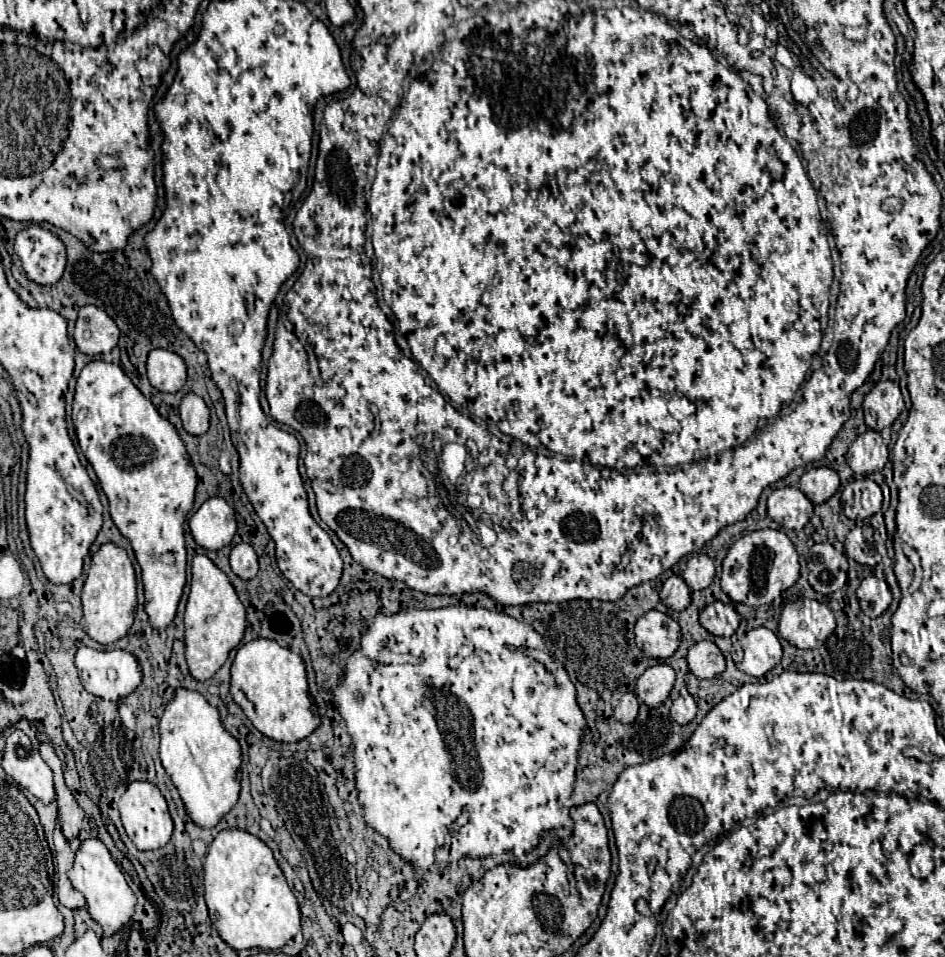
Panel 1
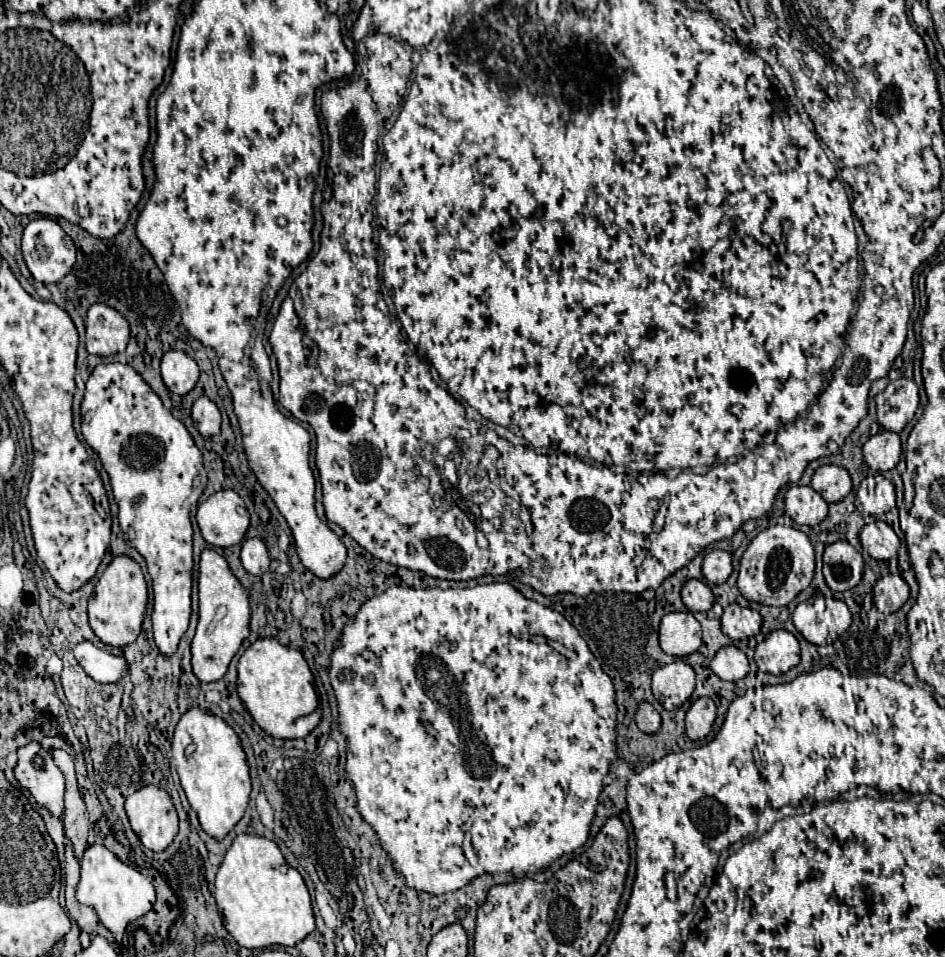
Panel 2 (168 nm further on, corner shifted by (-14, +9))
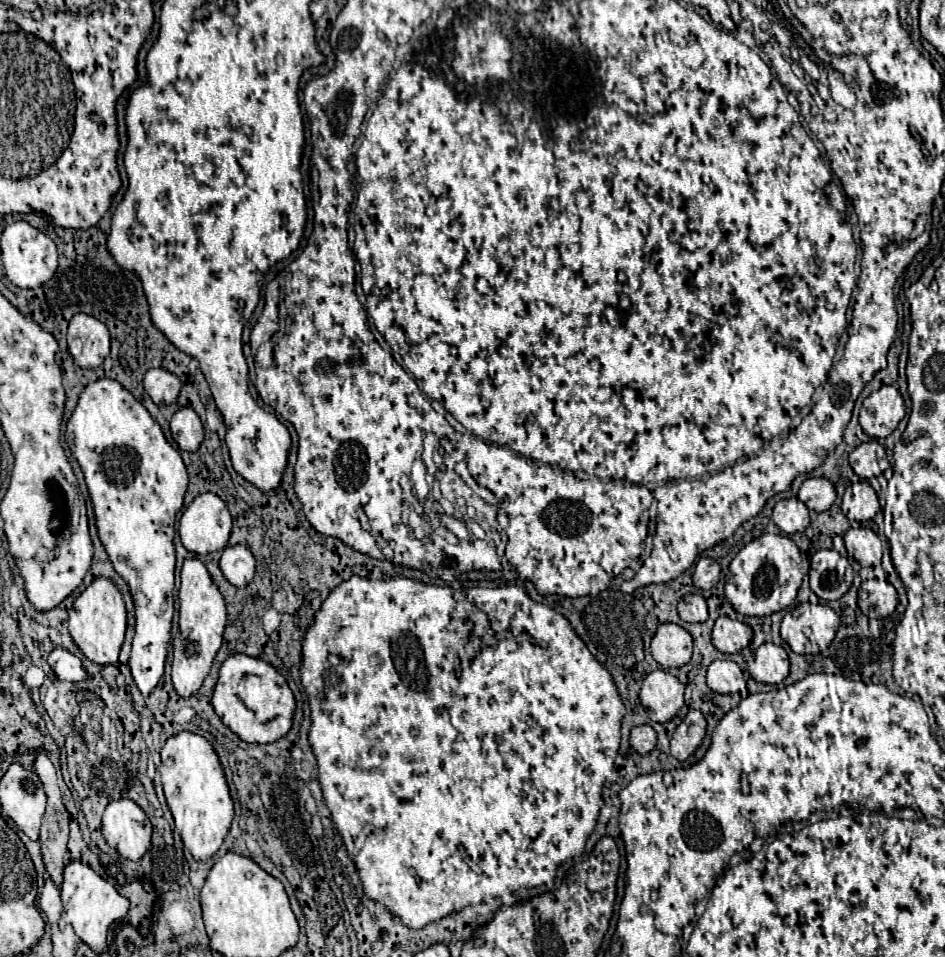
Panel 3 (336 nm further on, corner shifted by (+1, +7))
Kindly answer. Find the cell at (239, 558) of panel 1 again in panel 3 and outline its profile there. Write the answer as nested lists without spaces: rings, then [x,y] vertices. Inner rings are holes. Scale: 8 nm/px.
[[[236,544],[224,548],[220,558],[220,568],[230,584],[242,588],[252,580],[256,570],[256,560],[244,544]]]

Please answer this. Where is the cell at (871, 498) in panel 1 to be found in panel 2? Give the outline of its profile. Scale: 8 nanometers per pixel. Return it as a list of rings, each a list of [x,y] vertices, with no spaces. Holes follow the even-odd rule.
[[[869,474],[857,494],[855,506],[865,516],[881,516],[896,506],[896,493],[893,482],[883,478],[881,474]]]

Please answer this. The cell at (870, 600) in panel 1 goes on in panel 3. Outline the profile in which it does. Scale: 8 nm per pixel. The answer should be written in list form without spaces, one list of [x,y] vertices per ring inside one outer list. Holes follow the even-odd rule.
[[[866,580],[858,588],[858,606],[868,618],[886,618],[898,606],[896,588],[886,580]]]

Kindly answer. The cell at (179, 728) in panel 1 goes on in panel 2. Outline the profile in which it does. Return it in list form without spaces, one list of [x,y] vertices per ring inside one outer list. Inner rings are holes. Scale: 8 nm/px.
[[[193,706],[181,716],[171,748],[181,786],[191,808],[199,816],[201,828],[211,838],[223,840],[243,818],[251,794],[249,766],[237,734],[225,720],[207,714],[199,706]]]

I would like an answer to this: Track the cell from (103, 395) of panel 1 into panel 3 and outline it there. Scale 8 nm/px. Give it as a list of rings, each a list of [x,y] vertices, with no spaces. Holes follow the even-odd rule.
[[[100,378],[88,384],[78,404],[66,424],[66,442],[72,450],[74,436],[74,456],[84,472],[88,492],[94,504],[94,516],[98,526],[98,536],[112,560],[116,572],[128,582],[130,594],[136,606],[136,636],[132,640],[130,670],[144,696],[148,696],[164,674],[164,662],[168,654],[170,628],[174,616],[174,598],[170,590],[174,588],[174,522],[176,514],[184,504],[184,494],[188,488],[188,472],[178,450],[164,438],[164,432],[150,412],[138,402],[120,382],[110,378]]]

